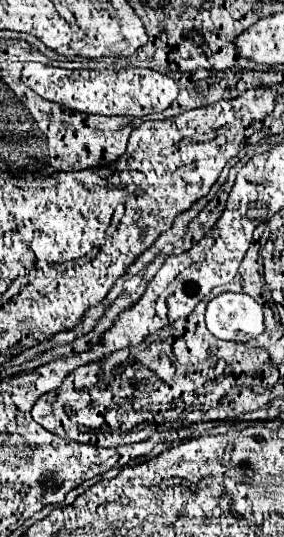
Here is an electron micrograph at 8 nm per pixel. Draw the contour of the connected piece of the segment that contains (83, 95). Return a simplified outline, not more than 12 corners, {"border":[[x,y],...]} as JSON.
{"border":[[25,63],[39,97],[91,115],[165,111],[177,83],[153,69]]}

